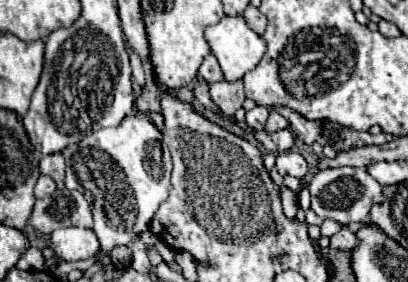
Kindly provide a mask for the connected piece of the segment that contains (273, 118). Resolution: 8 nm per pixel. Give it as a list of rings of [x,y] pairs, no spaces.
[[[270,111],[270,117],[266,121],[266,131],[274,133],[274,131],[280,131],[280,129],[286,129],[286,127],[288,127],[288,121],[282,115],[278,115],[276,111]]]

